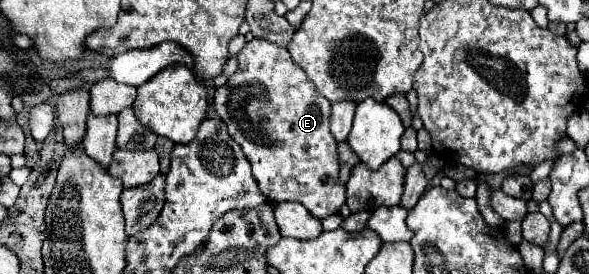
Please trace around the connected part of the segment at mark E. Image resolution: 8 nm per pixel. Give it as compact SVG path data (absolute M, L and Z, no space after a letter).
M253 38L237 60L237 72L217 90L213 104L251 162L261 194L275 204L299 202L319 220L337 214L345 204L345 186L339 182L337 142L329 132L331 104L315 92L303 68L279 44Z

